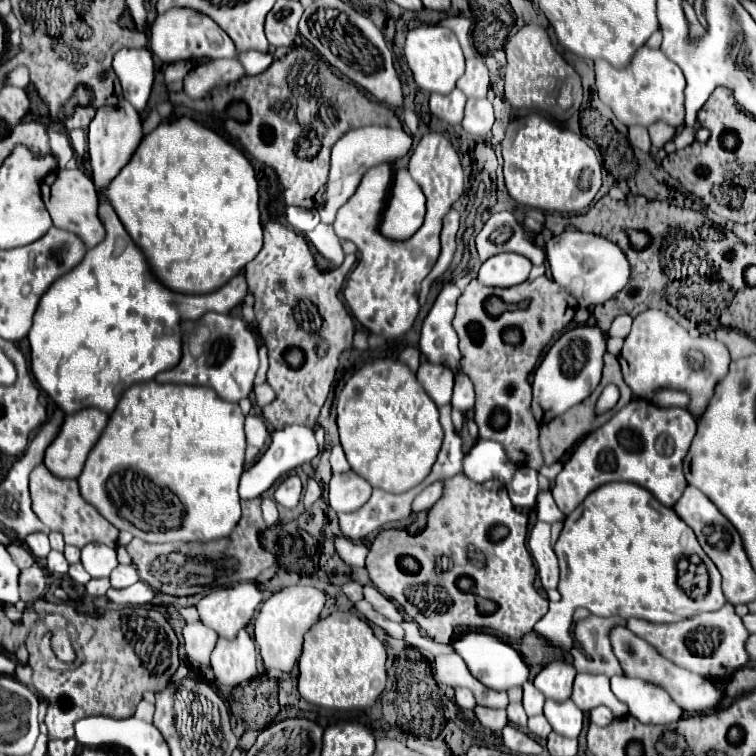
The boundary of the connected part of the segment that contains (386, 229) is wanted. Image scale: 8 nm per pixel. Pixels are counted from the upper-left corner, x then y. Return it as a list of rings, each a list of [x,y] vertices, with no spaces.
[[[407,169],[395,173],[391,199],[383,211],[379,233],[391,241],[409,239],[421,225],[425,217],[425,195],[421,187],[413,181]]]

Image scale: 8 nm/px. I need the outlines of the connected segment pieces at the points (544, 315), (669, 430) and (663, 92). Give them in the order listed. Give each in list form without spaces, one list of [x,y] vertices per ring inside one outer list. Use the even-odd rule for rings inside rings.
[[[539,277],[531,283],[521,283],[509,289],[485,287],[473,279],[457,299],[453,327],[459,335],[461,369],[469,375],[477,393],[475,423],[479,425],[479,437],[503,443],[509,457],[517,465],[539,469],[541,465],[537,463],[543,463],[539,447],[539,423],[531,411],[529,373],[535,369],[541,351],[551,343],[555,333],[563,333],[571,323],[575,315],[571,299],[573,297],[565,289],[547,277]],[[491,297],[499,297],[507,305],[507,311],[493,317],[487,311],[487,301]],[[473,323],[481,325],[481,341],[471,337],[469,327]],[[499,411],[505,417],[497,417]]]
[[[633,399],[577,445],[551,489],[557,507],[569,515],[591,491],[609,481],[637,483],[651,491],[659,503],[673,507],[687,487],[683,459],[695,437],[695,425],[697,423],[687,409],[657,407],[651,401]]]
[[[641,47],[633,61],[625,69],[615,69],[607,61],[595,61],[595,77],[597,77],[597,93],[599,99],[611,107],[615,117],[623,125],[643,125],[649,127],[655,121],[667,121],[673,127],[683,125],[685,107],[683,107],[683,89],[685,77],[681,69],[665,57],[661,49]]]

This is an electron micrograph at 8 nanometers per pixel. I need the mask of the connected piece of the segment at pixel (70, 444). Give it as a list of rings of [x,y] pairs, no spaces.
[[[81,409],[81,413],[67,415],[63,425],[61,425],[61,433],[57,435],[57,439],[53,439],[53,445],[49,445],[49,449],[45,451],[45,461],[43,463],[49,467],[49,471],[55,473],[57,477],[75,479],[85,465],[87,453],[91,451],[91,447],[101,437],[101,433],[107,425],[107,419],[109,419],[109,415],[101,413],[101,409]]]

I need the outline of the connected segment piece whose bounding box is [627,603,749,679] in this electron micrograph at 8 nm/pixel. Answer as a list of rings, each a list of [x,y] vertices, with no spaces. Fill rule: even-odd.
[[[725,603],[717,611],[701,613],[691,619],[665,625],[649,623],[643,619],[629,619],[627,627],[641,639],[649,641],[663,657],[667,657],[675,665],[699,673],[707,679],[729,679],[733,671],[741,669],[749,661],[749,655],[745,651],[745,641],[749,633],[731,603]]]

